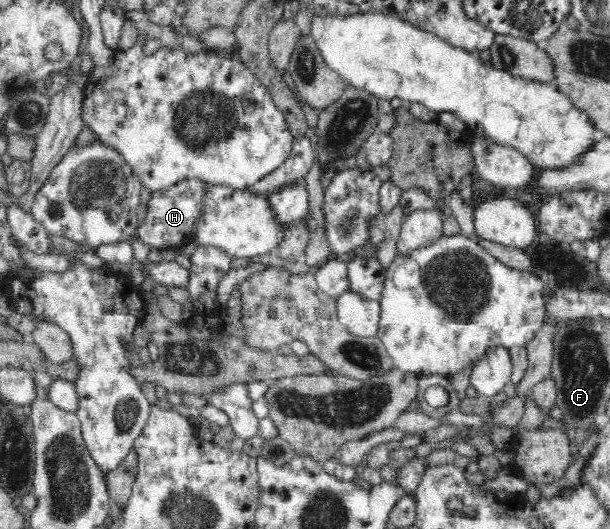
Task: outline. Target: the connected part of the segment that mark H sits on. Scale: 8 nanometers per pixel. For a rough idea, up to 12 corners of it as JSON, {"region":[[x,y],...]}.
{"region":[[208,184],[152,191],[137,241],[161,253],[200,245]]}

